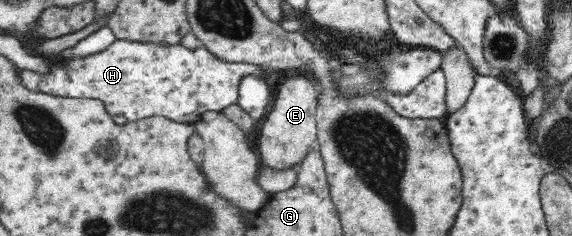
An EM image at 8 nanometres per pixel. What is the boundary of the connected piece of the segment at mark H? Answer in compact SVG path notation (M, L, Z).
M118 39L111 43L108 46L106 51L102 51L102 53L98 53L98 55L92 55L92 57L86 57L86 59L80 59L80 61L74 61L72 65L57 65L57 63L53 63L52 65L52 73L50 75L46 75L46 77L42 77L33 71L21 71L19 74L19 81L22 82L23 87L25 87L28 91L33 91L33 93L44 93L46 95L50 95L54 98L63 98L70 100L99 100L102 101L106 107L107 111L113 118L122 117L128 120L128 122L142 122L143 120L149 118L165 118L170 120L170 122L174 123L184 123L184 124L194 124L198 122L200 119L200 115L205 113L206 111L218 111L223 112L226 110L226 107L233 106L239 103L240 97L240 83L244 81L244 79L250 79L253 77L255 81L261 81L262 83L266 83L270 77L272 77L272 70L269 68L262 67L260 64L230 64L224 63L219 57L216 57L208 48L204 45L200 45L195 47L194 49L188 49L181 44L181 42L166 42L166 40L160 40L156 42L156 40L124 40Z

